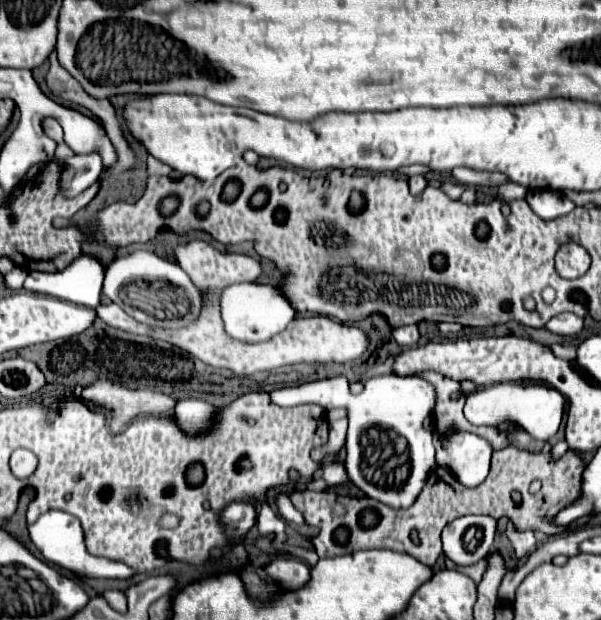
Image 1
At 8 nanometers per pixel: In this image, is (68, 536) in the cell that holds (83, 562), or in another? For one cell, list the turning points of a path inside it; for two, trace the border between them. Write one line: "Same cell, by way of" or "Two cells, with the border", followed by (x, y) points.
Same cell, by way of (73, 549)

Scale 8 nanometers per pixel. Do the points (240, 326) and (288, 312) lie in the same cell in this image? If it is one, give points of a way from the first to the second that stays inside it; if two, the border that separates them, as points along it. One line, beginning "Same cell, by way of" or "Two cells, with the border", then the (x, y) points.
Same cell, by way of (264, 312)

